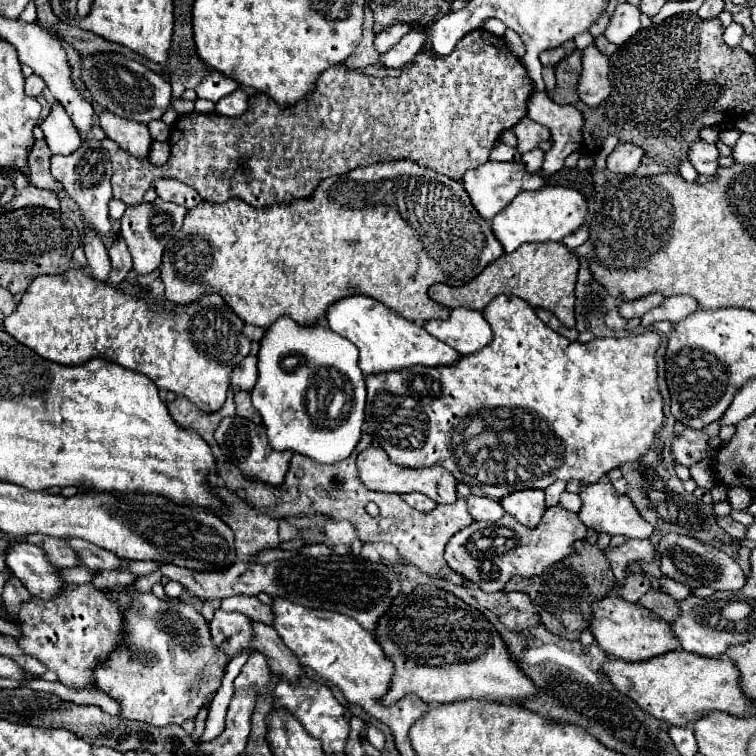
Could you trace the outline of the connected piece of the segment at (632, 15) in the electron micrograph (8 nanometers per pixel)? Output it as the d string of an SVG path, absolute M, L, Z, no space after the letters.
M622 3L616 7L614 15L610 17L608 27L604 29L604 37L614 43L622 45L640 29L640 9L630 3Z

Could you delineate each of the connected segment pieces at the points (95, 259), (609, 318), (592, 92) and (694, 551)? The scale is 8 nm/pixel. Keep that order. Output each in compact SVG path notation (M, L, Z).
M84 229L82 247L84 247L84 253L86 253L88 265L90 265L90 269L92 269L92 275L94 275L98 281L108 281L110 257L108 257L108 251L106 251L102 239L96 235L96 231Z
M618 309L608 311L608 315L604 315L604 323L606 323L608 329L614 329L614 331L624 329L624 325L626 325L626 321L624 321L624 317L618 313Z
M594 45L584 49L578 91L586 93L586 95L580 95L580 99L586 105L596 107L608 97L608 91L610 91L608 69L610 69L610 65L608 65L606 55L602 55Z
M668 533L662 537L660 545L658 545L658 555L660 555L660 569L666 577L684 583L690 589L696 587L710 587L714 591L736 591L740 587L744 587L746 583L746 575L740 569L740 565L728 557L724 551L702 543L698 539L692 537L684 537L684 535L676 535L676 533Z

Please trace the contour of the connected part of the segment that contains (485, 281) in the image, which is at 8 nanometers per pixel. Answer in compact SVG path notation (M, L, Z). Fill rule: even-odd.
M528 243L520 245L514 253L504 253L500 259L490 263L480 275L476 275L470 283L462 287L450 285L432 285L428 289L430 299L450 309L454 307L468 307L482 311L496 295L508 293L524 299L534 309L548 309L552 311L562 325L574 327L574 285L578 275L580 261L578 257L566 249L562 243Z

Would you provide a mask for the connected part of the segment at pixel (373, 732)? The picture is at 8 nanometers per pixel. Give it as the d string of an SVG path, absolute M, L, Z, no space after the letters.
M368 727L366 739L370 741L372 747L376 747L378 750L382 750L382 747L384 747L384 735L382 735L382 731L378 731L376 727Z

